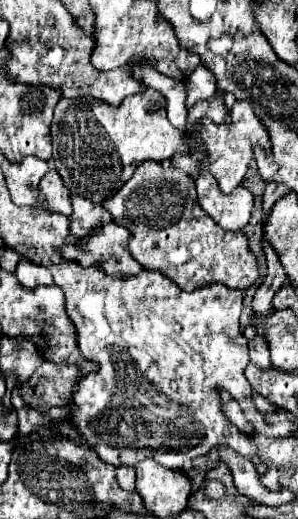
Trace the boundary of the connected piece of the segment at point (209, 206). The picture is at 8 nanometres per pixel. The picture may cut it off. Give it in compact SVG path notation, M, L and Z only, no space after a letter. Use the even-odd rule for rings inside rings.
M201 168L201 176L197 178L197 194L199 194L199 206L225 230L239 232L243 226L247 226L251 208L253 208L253 194L237 186L231 194L223 194L219 186L215 184L215 178Z

